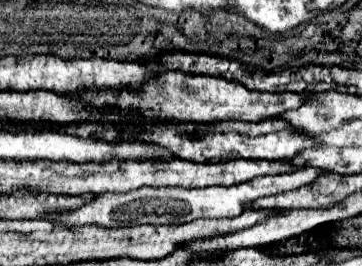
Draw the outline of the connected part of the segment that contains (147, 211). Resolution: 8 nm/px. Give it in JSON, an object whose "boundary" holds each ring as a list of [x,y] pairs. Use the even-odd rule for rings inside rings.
{"boundary":[[[301,167],[293,173],[273,175],[273,177],[257,177],[249,183],[239,183],[235,187],[205,187],[205,189],[181,189],[181,187],[141,187],[131,193],[103,193],[93,203],[79,207],[77,211],[67,211],[61,215],[53,215],[51,221],[57,221],[67,227],[75,225],[103,225],[103,227],[133,227],[133,225],[179,225],[199,217],[205,219],[221,219],[241,215],[245,205],[257,201],[259,197],[279,195],[285,191],[293,191],[297,187],[305,187],[313,183],[319,175],[327,171],[315,167]]]}

